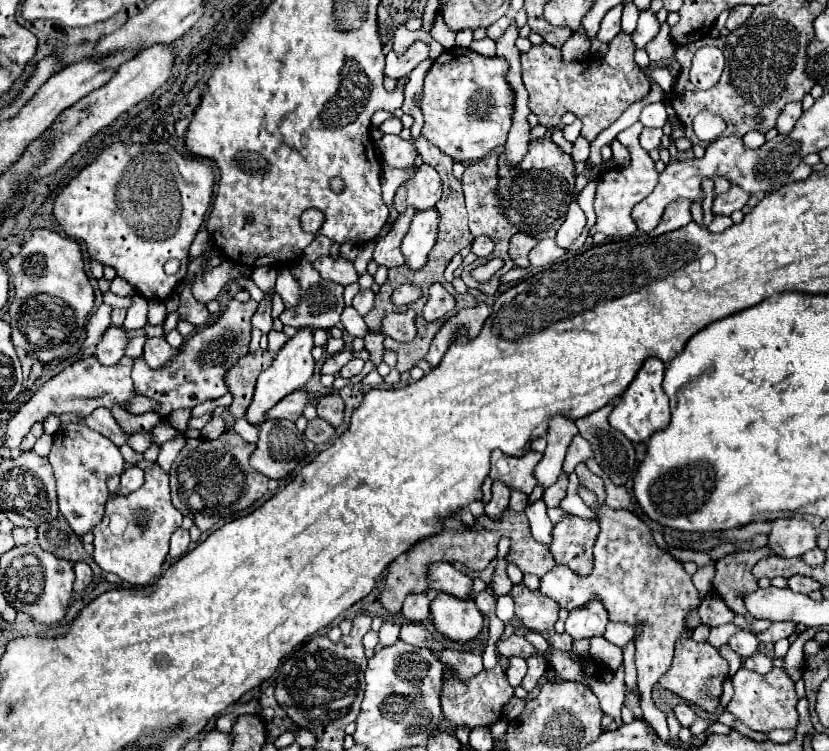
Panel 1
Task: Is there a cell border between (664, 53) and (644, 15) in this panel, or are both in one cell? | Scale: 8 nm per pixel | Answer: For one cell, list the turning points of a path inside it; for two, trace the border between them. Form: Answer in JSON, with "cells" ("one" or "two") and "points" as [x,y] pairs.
{"cells":"two","points":[[645,49],[645,46],[647,46],[647,44],[649,44],[649,42],[651,42],[651,40],[655,38],[655,36],[659,33],[660,24]]}

